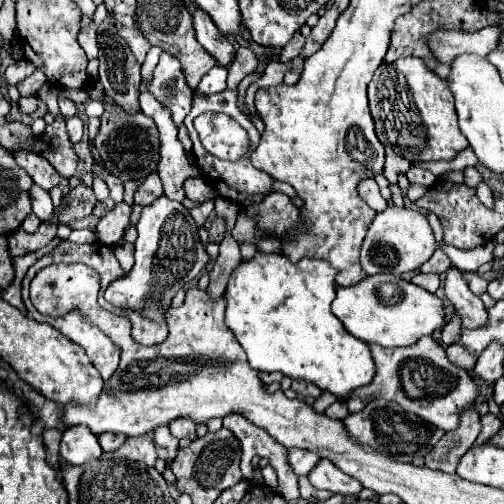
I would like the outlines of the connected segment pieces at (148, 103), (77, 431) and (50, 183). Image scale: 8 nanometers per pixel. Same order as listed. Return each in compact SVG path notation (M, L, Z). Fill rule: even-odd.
M150 92L140 94L140 108L146 116L150 116L160 132L160 162L158 172L164 184L164 196L170 200L182 200L184 198L184 180L190 176L200 176L200 170L188 162L188 156L178 140L176 124L170 116L170 110L164 104L158 104Z
M70 426L60 442L60 456L74 464L82 466L90 460L98 460L102 454L102 448L98 444L98 436L90 432L86 426Z
M22 150L12 154L14 154L14 160L18 160L18 166L24 168L30 174L30 178L44 190L50 190L60 182L60 176L58 172L54 172L54 166L48 160L42 160L40 154L22 152Z

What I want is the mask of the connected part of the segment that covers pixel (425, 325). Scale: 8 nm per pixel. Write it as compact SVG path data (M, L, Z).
M374 274L360 280L356 286L336 286L336 298L332 302L332 314L344 324L344 328L364 342L374 342L386 348L410 346L420 336L434 334L444 322L444 306L428 290L414 286L394 274Z

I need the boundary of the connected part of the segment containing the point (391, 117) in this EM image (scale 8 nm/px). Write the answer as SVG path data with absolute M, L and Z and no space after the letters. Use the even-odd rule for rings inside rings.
M398 58L390 64L382 62L368 84L368 100L378 140L410 162L452 160L468 146L466 136L458 128L454 96L446 88L446 78L434 74L418 58Z

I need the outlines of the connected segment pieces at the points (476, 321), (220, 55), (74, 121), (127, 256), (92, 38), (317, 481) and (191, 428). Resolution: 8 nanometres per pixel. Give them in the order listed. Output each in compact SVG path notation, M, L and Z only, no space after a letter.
M450 266L446 270L446 282L444 282L446 298L456 308L456 314L462 318L464 328L478 328L486 324L486 308L480 296L472 294L466 280L462 278L460 270L456 266Z
M202 10L194 12L194 28L196 28L196 38L198 42L218 60L222 66L230 66L236 58L234 46L218 32L216 24L210 20L210 16Z
M72 116L72 118L66 120L66 126L68 126L68 134L70 134L72 144L80 142L80 140L82 140L82 128L84 128L84 122L82 122L78 116Z
M122 239L115 246L114 253L124 272L129 272L134 265L134 245Z
M90 24L90 28L88 28L88 30L82 30L82 32L80 32L78 42L80 42L80 46L84 48L84 52L86 52L86 56L88 56L90 60L98 56L98 44L96 44L96 26L94 26L94 24Z
M326 458L318 460L318 464L310 470L308 480L312 486L330 490L334 494L358 494L362 488L362 484L356 478L344 474L336 464L332 464Z
M182 418L182 420L174 420L170 424L170 432L174 438L178 440L188 440L188 442L194 442L198 436L196 436L196 426L192 420L188 418Z

